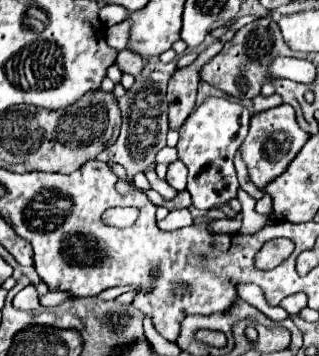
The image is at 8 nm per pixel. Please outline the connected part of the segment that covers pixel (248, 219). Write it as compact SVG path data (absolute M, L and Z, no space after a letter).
M244 190L238 192L238 200L240 200L240 204L242 204L242 228L238 230L238 234L252 234L252 232L256 232L258 228L274 222L274 218L260 216L260 214L254 212L256 200L254 200L250 194L246 194Z

